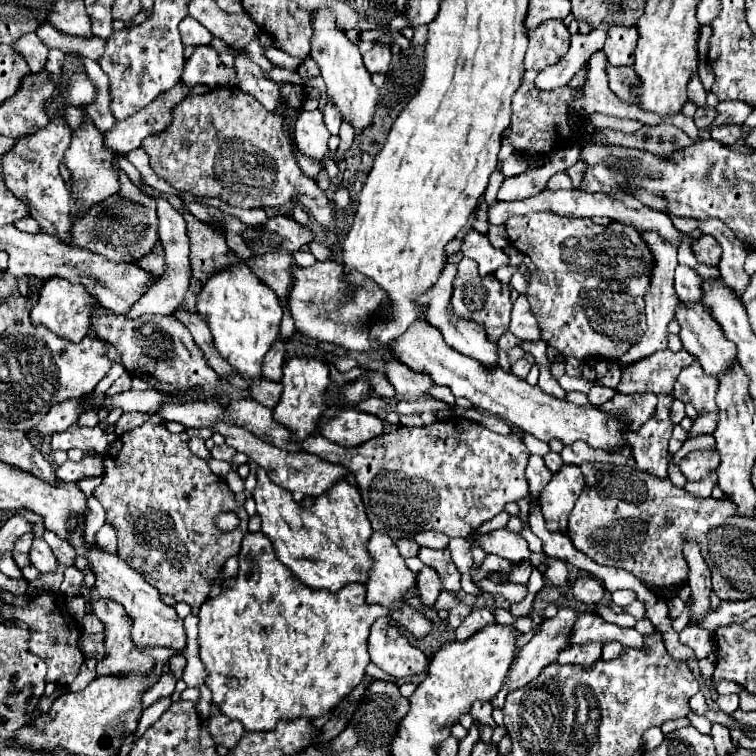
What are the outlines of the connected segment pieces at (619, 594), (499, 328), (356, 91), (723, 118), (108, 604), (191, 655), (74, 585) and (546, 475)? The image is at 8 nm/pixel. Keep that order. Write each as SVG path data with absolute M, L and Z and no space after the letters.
M617 590L617 592L611 594L611 598L613 598L613 604L627 606L627 604L631 604L635 600L635 592L633 590Z
M463 258L457 264L457 276L453 280L453 298L451 298L451 306L455 310L455 314L459 314L465 320L475 320L479 324L485 326L487 332L487 340L497 342L501 338L503 332L509 330L509 314L511 314L511 298L509 298L509 290L505 284L501 284L493 274L487 278L481 278L477 274L477 266L473 260Z
M321 6L311 12L311 28L313 28L313 38L311 38L309 56L321 68L321 78L327 84L327 94L333 98L343 120L351 122L357 132L363 132L367 126L371 126L379 102L379 90L373 86L371 74L363 66L361 52L357 44L347 40L345 32L335 24L335 14L327 6Z
M735 100L735 102L719 102L717 104L717 110L719 110L719 116L715 118L713 126L715 124L743 124L747 120L747 116L753 112L753 104L749 102L741 102L741 100Z
M99 598L93 602L93 614L105 622L105 650L107 656L96 666L98 676L147 672L155 666L155 660L141 654L131 642L131 624L123 606L115 600Z
M187 616L185 618L185 632L187 632L187 648L181 652L187 658L187 668L183 672L183 682L187 686L203 686L207 680L207 672L203 668L203 662L199 660L197 654L197 616Z
M74 566L67 568L64 572L64 579L59 588L59 592L63 596L66 596L67 600L71 600L79 595L84 575L83 571L78 570Z
M539 456L529 458L527 480L529 480L529 504L539 504L539 494L551 480L551 472L547 470L543 458Z

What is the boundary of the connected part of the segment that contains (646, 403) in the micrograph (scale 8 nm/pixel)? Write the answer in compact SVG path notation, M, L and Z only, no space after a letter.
M651 392L643 394L615 394L611 402L605 402L605 410L627 410L631 414L631 428L639 430L639 424L647 422L651 414L655 414L657 406L657 396Z

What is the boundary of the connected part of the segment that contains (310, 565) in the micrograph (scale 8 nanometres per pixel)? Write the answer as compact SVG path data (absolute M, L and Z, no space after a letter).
M257 468L257 486L253 490L253 500L257 504L257 514L261 516L261 530L273 542L279 562L287 566L303 584L307 584L309 588L319 588L319 590L325 588L329 592L337 592L349 582L365 584L367 570L371 568L371 556L367 554L367 538L371 536L373 528L367 522L365 506L355 486L347 484L347 480L341 480L335 486L331 486L327 494L321 494L319 498L315 498L311 508L303 508L299 502L293 500L291 492L271 484L265 470Z

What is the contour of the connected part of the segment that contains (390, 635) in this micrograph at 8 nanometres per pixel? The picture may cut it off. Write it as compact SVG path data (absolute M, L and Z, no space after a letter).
M389 616L377 618L369 634L371 662L395 678L409 678L427 670L429 658L423 650L409 644L407 638L389 624Z

